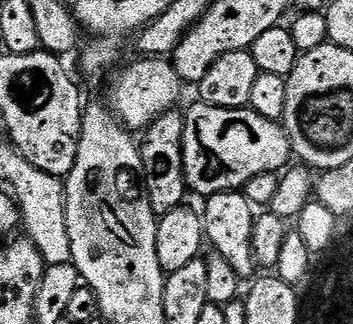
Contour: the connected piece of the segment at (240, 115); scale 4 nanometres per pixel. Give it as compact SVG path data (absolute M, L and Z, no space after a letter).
M196 102L192 109L187 109L184 112L184 183L191 191L193 188L201 198L207 198L219 192L241 191L246 186L246 182L250 182L250 178L258 178L258 174L283 173L289 167L293 156L292 143L288 141L288 133L285 132L283 123L270 118L262 118L262 114L258 114L250 106L246 108L219 108L203 102Z

